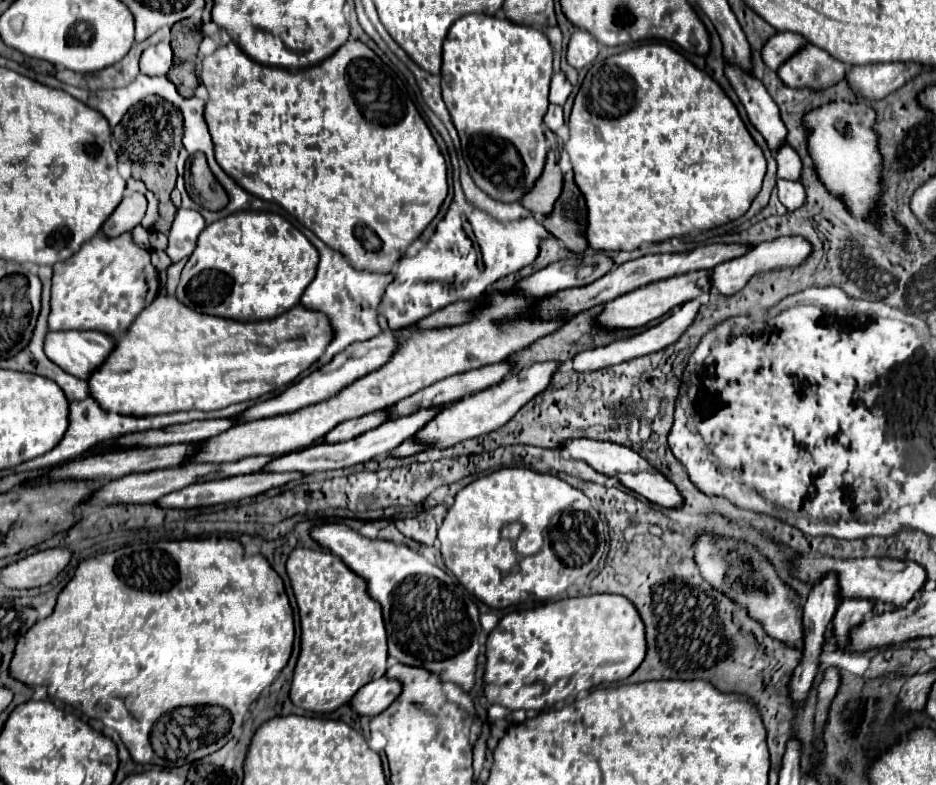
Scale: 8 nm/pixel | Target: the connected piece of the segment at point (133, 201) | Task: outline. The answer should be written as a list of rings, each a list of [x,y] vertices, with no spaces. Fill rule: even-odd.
[[[142,194],[126,196],[114,214],[102,226],[104,236],[122,236],[122,232],[132,232],[146,212],[146,198]]]

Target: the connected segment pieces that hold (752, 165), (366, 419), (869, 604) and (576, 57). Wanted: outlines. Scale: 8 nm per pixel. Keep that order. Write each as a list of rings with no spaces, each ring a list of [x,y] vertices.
[[[646,42],[636,48],[626,50],[622,54],[610,56],[604,62],[594,62],[590,66],[590,70],[586,72],[586,78],[574,98],[568,128],[570,128],[570,140],[566,142],[566,152],[570,156],[572,168],[574,168],[574,182],[586,198],[586,208],[588,208],[586,238],[588,238],[588,248],[592,248],[592,250],[632,252],[644,244],[666,242],[670,238],[690,236],[692,232],[714,230],[714,228],[746,214],[752,200],[758,196],[758,192],[762,188],[762,178],[766,174],[764,154],[758,148],[758,144],[754,142],[754,138],[750,136],[750,132],[746,130],[744,122],[740,120],[738,110],[732,104],[732,100],[720,90],[720,86],[710,76],[706,76],[704,72],[694,68],[680,52],[672,50],[664,42]]]
[[[370,412],[366,416],[354,418],[354,420],[346,420],[342,424],[338,424],[328,436],[324,436],[324,442],[334,444],[334,442],[344,442],[344,440],[352,440],[360,434],[364,434],[366,430],[372,430],[376,426],[380,426],[386,420],[386,412]]]
[[[844,600],[838,606],[838,612],[834,614],[834,634],[840,644],[848,644],[848,632],[856,624],[864,620],[864,616],[872,616],[874,600]]]
[[[576,30],[570,38],[570,44],[568,44],[568,52],[566,52],[566,58],[568,58],[568,64],[574,66],[576,70],[584,68],[586,64],[590,64],[596,56],[598,56],[598,42],[590,36],[590,32],[586,30]]]

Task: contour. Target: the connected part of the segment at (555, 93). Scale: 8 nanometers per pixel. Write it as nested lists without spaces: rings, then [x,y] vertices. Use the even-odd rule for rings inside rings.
[[[556,72],[550,82],[550,102],[562,106],[570,96],[570,92],[572,92],[572,84],[566,80],[564,72]]]

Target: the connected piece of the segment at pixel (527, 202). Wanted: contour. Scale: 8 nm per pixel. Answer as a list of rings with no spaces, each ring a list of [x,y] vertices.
[[[550,150],[546,158],[546,166],[542,170],[542,176],[536,180],[536,184],[522,196],[522,206],[528,208],[532,214],[546,216],[550,214],[556,198],[562,192],[562,172],[558,168],[558,156],[556,150]]]

